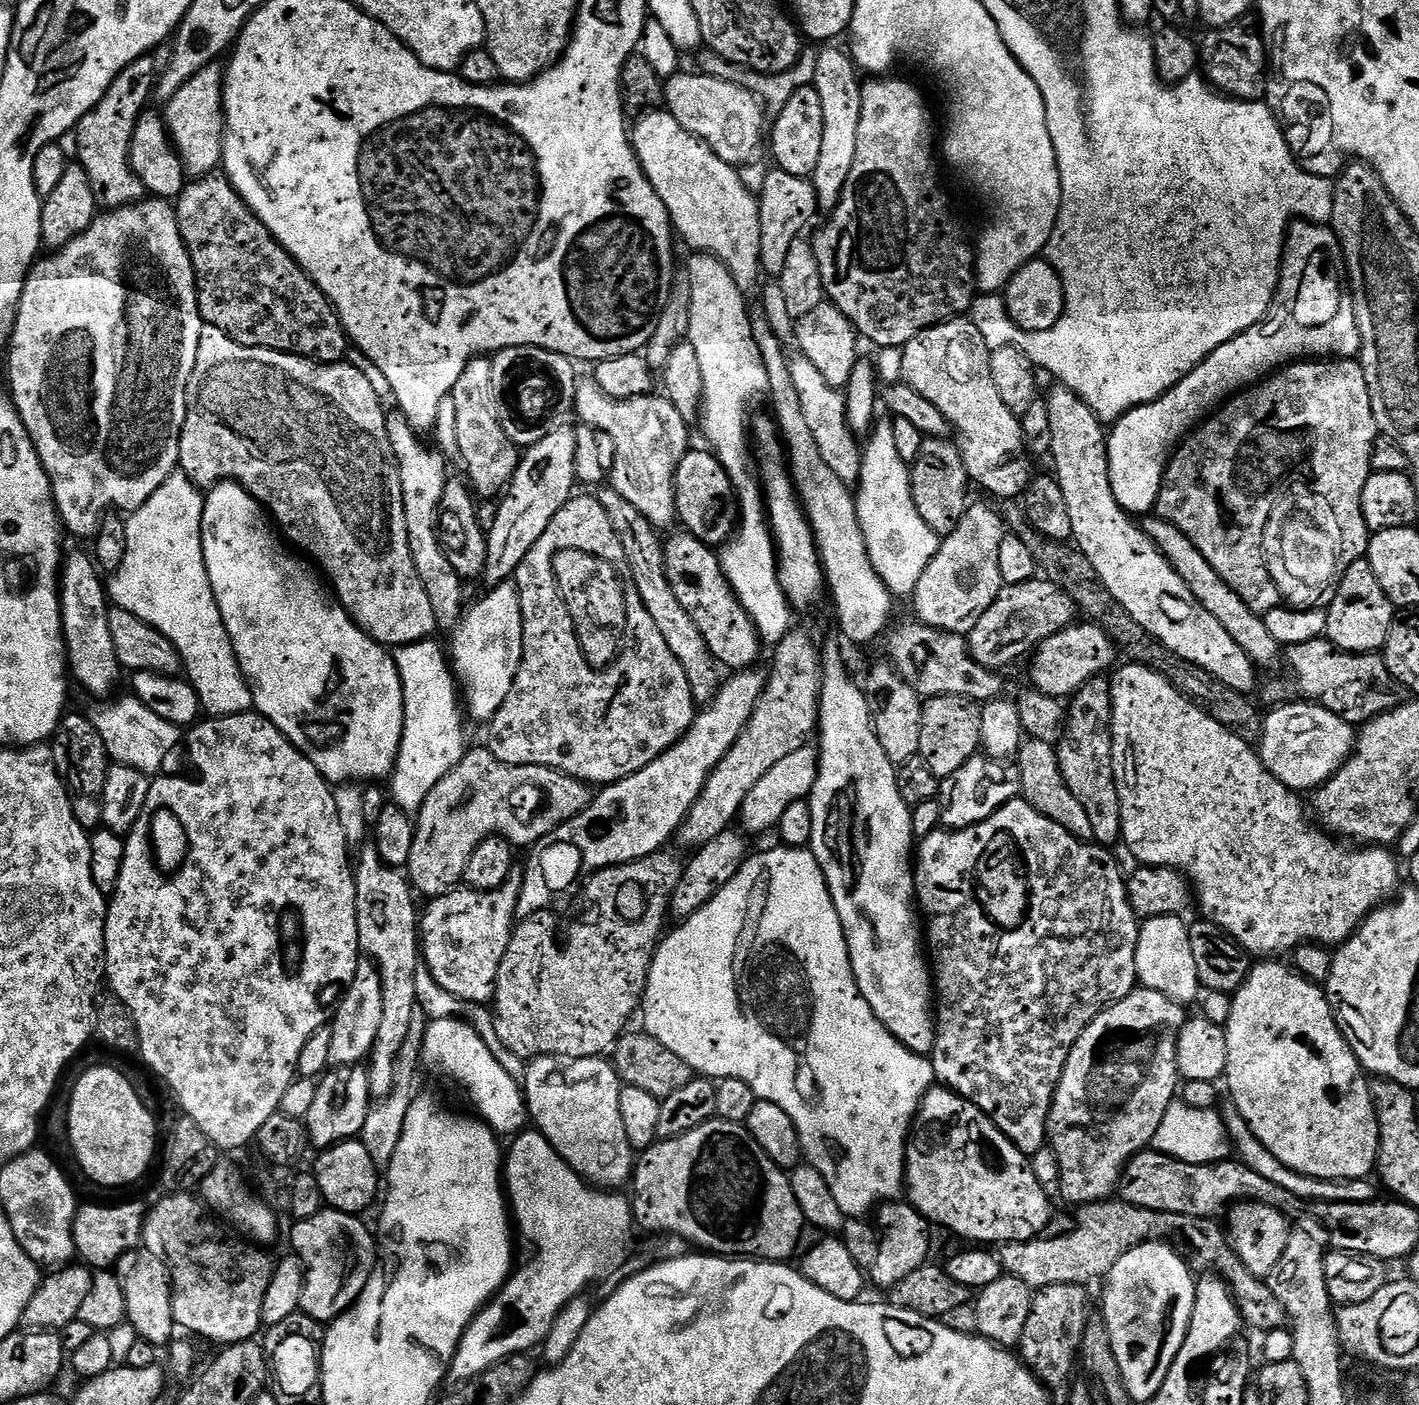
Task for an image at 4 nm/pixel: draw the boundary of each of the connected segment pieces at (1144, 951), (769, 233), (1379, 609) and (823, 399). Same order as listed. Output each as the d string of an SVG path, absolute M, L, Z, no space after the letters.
M1159 916L1143 921L1140 925L1140 937L1136 946L1136 979L1141 985L1150 990L1156 990L1158 994L1164 994L1166 998L1176 1000L1185 1006L1191 1005L1201 995L1198 970L1194 970L1194 957L1190 951L1190 938L1188 937L1188 924L1180 916Z
M773 167L765 175L764 184L760 187L760 267L769 277L779 278L786 266L786 257L790 254L790 246L801 235L800 232L818 212L816 191L811 179L786 174L781 168Z
M1367 559L1355 560L1345 570L1331 593L1331 600L1332 605L1326 608L1326 639L1341 652L1379 653L1390 634L1394 605L1386 590L1378 586L1378 578L1374 578Z
M793 355L789 370L790 378L794 380L794 390L798 392L798 402L802 404L802 415L814 434L814 442L818 442L818 450L826 466L830 466L830 470L834 470L834 474L838 474L844 484L855 485L860 479L862 448L861 445L856 445L857 437L848 425L843 391L828 385L826 378L818 374L818 369L805 356Z

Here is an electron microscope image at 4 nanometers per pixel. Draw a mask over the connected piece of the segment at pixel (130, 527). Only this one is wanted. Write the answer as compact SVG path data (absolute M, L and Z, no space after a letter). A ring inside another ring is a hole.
M172 472L170 478L166 478L166 482L162 482L162 486L158 486L158 490L154 490L154 494L146 498L144 505L127 517L126 558L122 558L122 566L118 566L118 570L111 573L106 591L115 607L134 614L134 618L161 632L176 647L183 675L196 691L201 709L209 717L215 718L250 712L253 711L254 705L252 690L248 687L244 675L240 673L240 664L236 661L232 640L222 622L222 614L218 610L214 590L210 586L202 550L203 513L204 496L201 489L192 484L184 472Z

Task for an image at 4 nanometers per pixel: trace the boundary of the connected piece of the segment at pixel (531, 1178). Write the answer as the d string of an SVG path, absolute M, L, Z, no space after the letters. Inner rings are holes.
M525 1130L511 1141L512 1149L507 1149L506 1159L502 1164L502 1180L506 1185L506 1200L510 1205L511 1215L514 1217L514 1228L517 1233L520 1232L526 1239L532 1243L532 1248L536 1253L525 1262L524 1265L517 1267L512 1275L508 1277L507 1284L500 1287L499 1292L477 1312L476 1316L468 1323L468 1329L464 1331L464 1336L460 1340L460 1344L456 1348L456 1353L452 1359L452 1367L450 1369L451 1379L456 1379L456 1382L471 1382L476 1377L481 1376L486 1370L490 1370L496 1364L503 1364L509 1356L517 1354L528 1354L533 1350L539 1349L544 1343L546 1334L550 1334L550 1326L554 1326L554 1318L558 1318L558 1314L567 1306L575 1296L581 1295L585 1291L584 1287L591 1282L596 1276L596 1271L600 1268L600 1236L620 1236L623 1232L633 1231L634 1221L632 1219L632 1205L627 1199L624 1200L612 1190L597 1190L588 1181L581 1179L578 1173L572 1169L565 1160L556 1153L550 1146L550 1142L541 1132L535 1130Z

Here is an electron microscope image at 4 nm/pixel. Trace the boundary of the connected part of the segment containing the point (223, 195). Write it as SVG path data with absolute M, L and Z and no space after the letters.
M213 174L202 176L185 183L182 194L176 197L174 201L174 207L176 210L176 221L180 227L184 245L190 254L190 262L194 266L196 297L198 298L198 306L200 307L200 317L204 319L204 323L210 326L218 326L218 330L222 330L233 342L242 346L269 348L275 352L288 352L291 356L305 356L306 359L316 360L319 364L339 364L347 357L344 355L347 354L348 348L350 349L348 333L345 332L340 321L340 316L337 314L335 308L333 308L332 303L328 301L326 294L322 294L319 286L301 270L300 263L272 237L270 230L266 230L264 223L248 209L246 202L234 190L234 186L229 182L227 176Z

